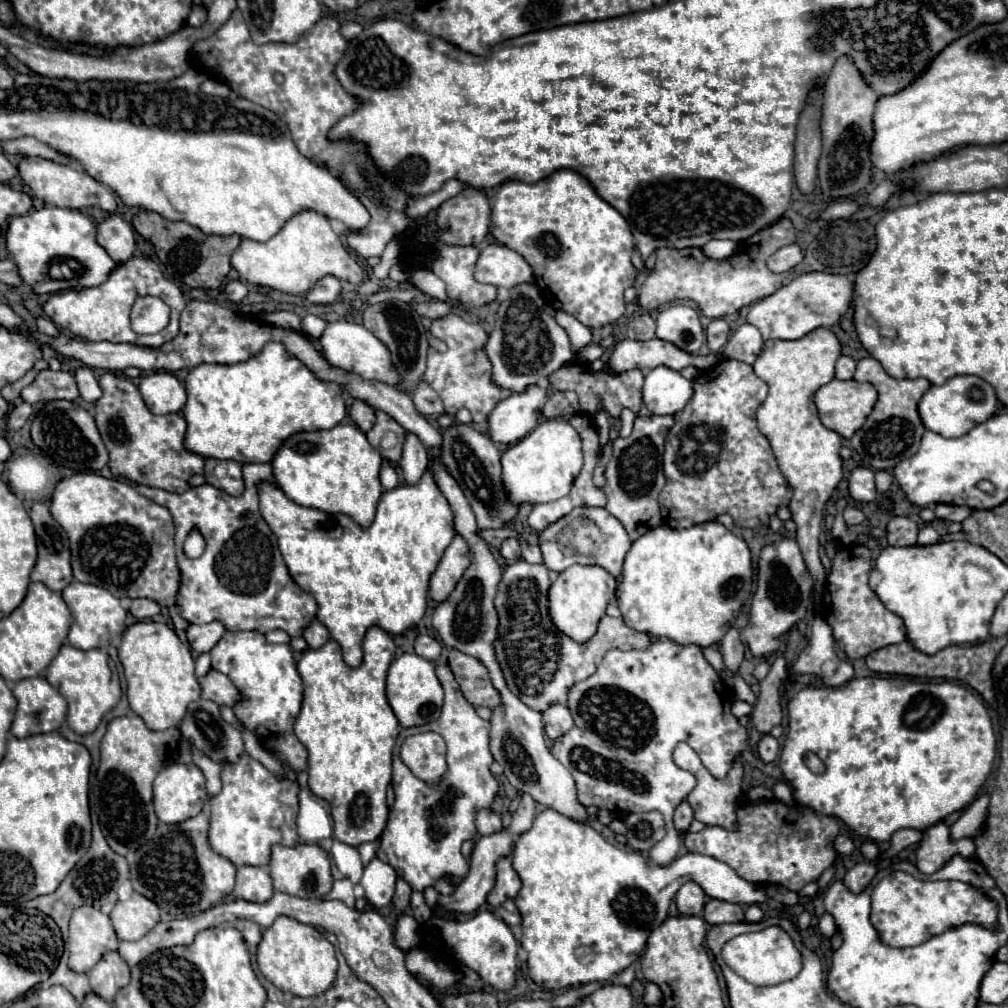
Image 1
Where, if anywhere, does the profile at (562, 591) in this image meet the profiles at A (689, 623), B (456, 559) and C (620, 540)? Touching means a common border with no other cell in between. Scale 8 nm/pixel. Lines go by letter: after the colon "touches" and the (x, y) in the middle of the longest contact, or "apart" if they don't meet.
A: touches (615, 589)
B: apart
C: touches (590, 564)

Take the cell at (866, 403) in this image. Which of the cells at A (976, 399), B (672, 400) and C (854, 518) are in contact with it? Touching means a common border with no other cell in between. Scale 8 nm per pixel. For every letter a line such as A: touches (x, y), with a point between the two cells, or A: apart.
A: apart
B: apart
C: apart

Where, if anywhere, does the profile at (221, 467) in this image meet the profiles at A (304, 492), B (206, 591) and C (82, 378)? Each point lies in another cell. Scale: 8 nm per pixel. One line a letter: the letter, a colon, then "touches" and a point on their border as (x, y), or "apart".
A: apart
B: touches (228, 492)
C: apart

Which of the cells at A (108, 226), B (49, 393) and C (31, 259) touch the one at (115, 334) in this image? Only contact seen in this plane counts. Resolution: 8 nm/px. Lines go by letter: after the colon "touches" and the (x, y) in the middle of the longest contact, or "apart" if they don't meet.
A: touches (125, 262)
B: apart
C: touches (87, 287)

